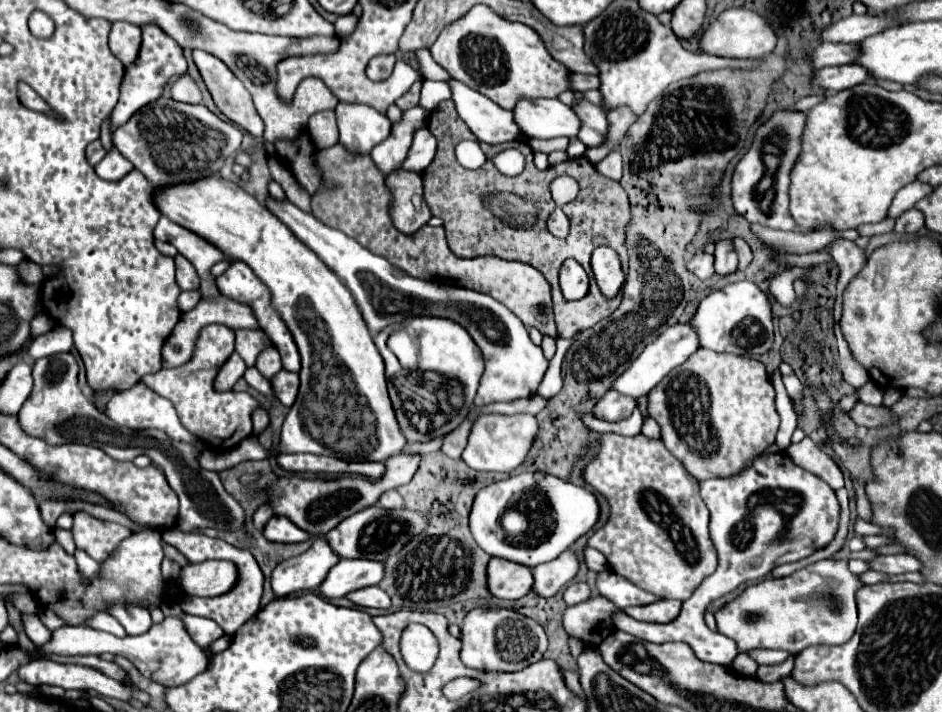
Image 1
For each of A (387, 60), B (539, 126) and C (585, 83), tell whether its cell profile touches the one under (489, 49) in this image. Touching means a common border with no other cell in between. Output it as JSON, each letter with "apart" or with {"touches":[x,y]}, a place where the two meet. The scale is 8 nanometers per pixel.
{"A":"apart","B":{"touches":[532,97]},"C":{"touches":[568,80]}}

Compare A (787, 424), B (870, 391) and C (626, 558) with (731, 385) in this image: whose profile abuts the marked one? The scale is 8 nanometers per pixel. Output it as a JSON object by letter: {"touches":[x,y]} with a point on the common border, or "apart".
{"A":{"touches":[775,408]},"B":"apart","C":{"touches":[678,460]}}

